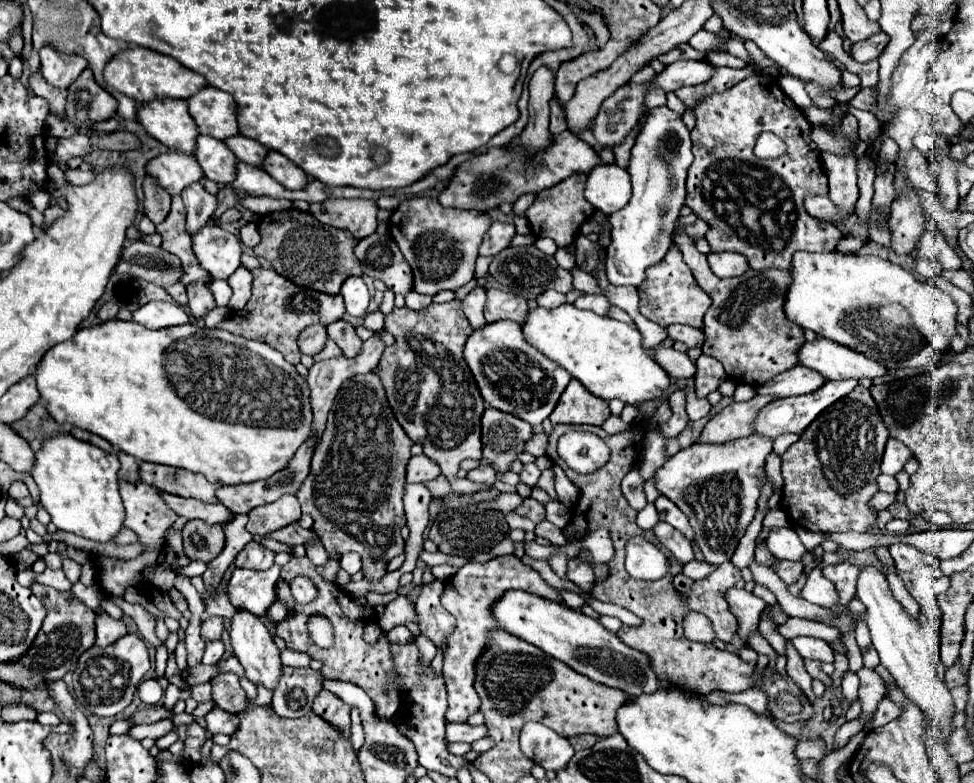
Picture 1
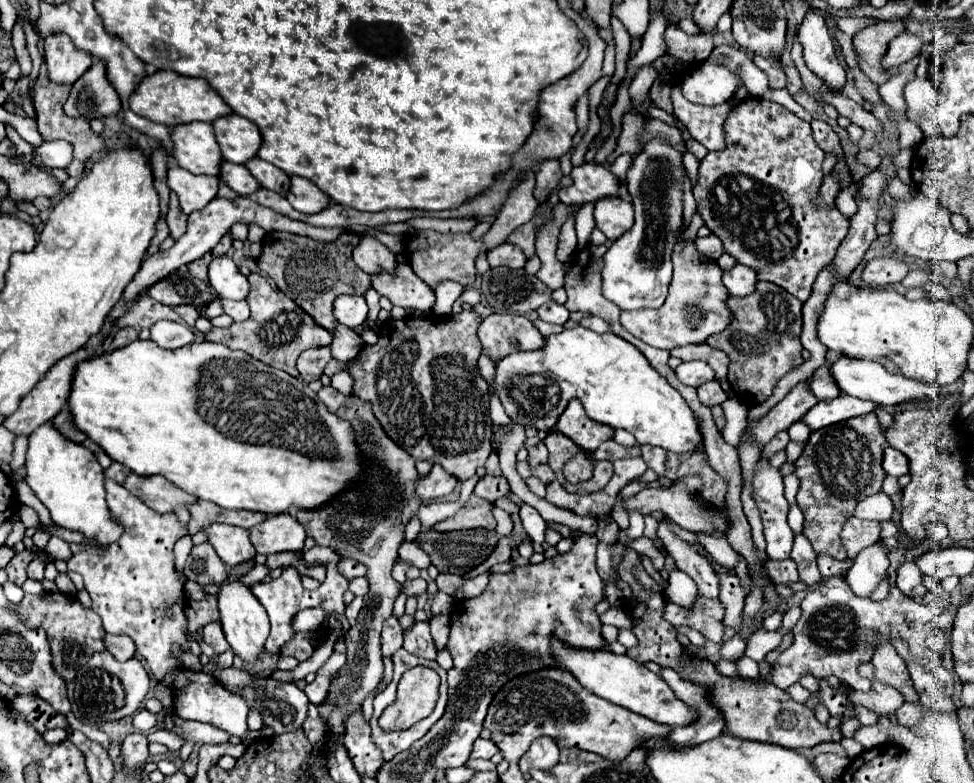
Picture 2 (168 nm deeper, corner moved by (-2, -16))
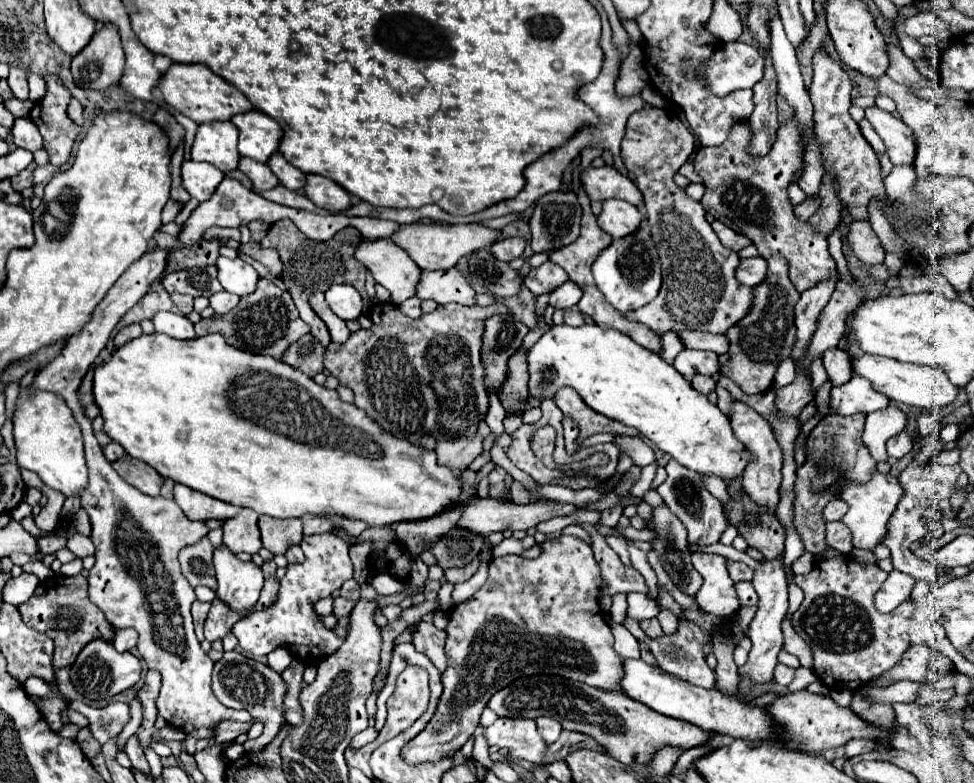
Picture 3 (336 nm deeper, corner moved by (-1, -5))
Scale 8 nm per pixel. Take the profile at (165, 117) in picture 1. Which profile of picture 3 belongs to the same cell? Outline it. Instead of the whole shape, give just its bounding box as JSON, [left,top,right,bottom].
[192,121,240,173]

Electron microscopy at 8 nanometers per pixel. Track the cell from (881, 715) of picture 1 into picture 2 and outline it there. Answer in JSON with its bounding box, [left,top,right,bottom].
[897,704,921,728]

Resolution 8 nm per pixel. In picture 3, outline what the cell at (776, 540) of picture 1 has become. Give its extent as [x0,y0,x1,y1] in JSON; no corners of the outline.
[730,399,782,511]

